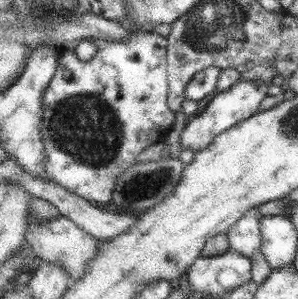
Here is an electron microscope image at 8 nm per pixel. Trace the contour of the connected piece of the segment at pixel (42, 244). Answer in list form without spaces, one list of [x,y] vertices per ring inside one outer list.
[[[29,213],[26,244],[30,244],[40,261],[63,266],[64,270],[74,277],[75,282],[86,274],[86,267],[90,265],[93,258],[97,257],[100,243],[101,241],[95,239],[93,235],[87,233],[67,216],[61,215],[61,217],[52,219],[50,222],[36,224],[31,221],[31,213]]]

